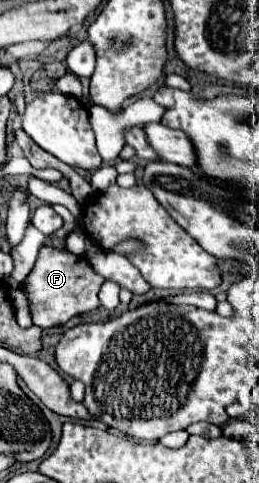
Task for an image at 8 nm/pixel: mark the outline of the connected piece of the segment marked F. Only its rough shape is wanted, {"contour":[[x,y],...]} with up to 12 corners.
{"contour":[[40,249],[26,277],[37,327],[99,307],[85,257]]}

